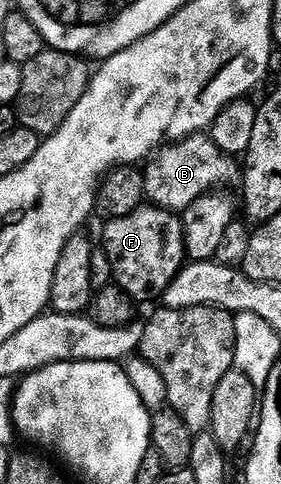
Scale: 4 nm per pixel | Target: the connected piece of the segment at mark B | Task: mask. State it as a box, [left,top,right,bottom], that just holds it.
[144,134,242,211]

